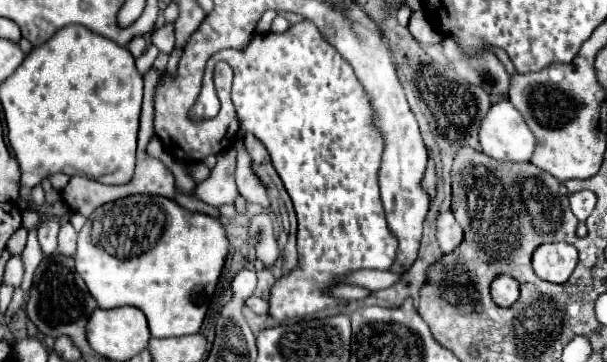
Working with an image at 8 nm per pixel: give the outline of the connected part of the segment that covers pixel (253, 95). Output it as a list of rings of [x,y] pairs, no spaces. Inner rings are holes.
[[[308,19],[280,35],[254,35],[244,51],[226,49],[220,51],[220,55],[234,69],[232,103],[236,107],[240,131],[244,135],[252,133],[266,147],[298,215],[298,265],[290,273],[278,277],[270,289],[270,315],[284,323],[288,319],[300,321],[318,311],[340,307],[346,301],[332,297],[330,289],[340,285],[342,277],[360,269],[390,271],[398,251],[398,239],[388,229],[378,191],[384,137],[370,97],[348,61],[340,57]]]

